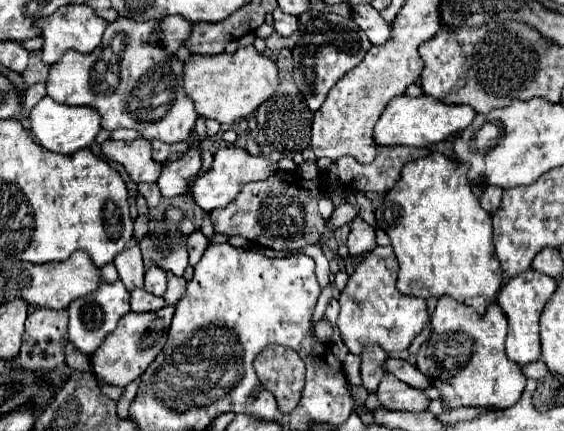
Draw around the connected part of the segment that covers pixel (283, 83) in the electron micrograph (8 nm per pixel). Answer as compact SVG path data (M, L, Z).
M282 49L278 53L278 69L280 69L280 85L274 93L274 101L264 101L256 109L256 129L248 133L246 141L246 151L254 157L270 157L272 153L280 155L292 155L298 151L308 149L310 145L310 125L314 113L308 111L306 103L300 99L298 87L294 85L292 79L292 53L290 49Z

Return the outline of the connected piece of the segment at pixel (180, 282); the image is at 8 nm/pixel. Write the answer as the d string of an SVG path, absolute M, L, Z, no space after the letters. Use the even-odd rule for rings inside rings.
M168 273L168 287L166 287L166 293L162 295L164 301L166 301L168 305L176 305L176 303L182 299L184 291L186 291L186 279Z

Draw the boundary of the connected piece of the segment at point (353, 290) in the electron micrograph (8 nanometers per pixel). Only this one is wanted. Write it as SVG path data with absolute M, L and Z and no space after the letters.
M390 245L374 247L362 257L350 275L348 285L340 293L338 329L344 345L350 353L362 355L366 345L380 345L386 353L400 353L410 347L414 337L424 329L428 321L426 301L400 295L396 289L396 255Z

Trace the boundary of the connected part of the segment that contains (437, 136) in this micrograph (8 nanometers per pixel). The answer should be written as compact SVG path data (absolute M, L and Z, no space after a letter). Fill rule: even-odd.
M400 95L394 97L392 103L384 109L380 115L376 127L374 127L374 143L382 147L394 147L394 145L408 145L408 147L430 147L442 139L446 139L452 133L462 131L470 125L476 111L468 105L446 105L438 101L436 97L420 95Z

